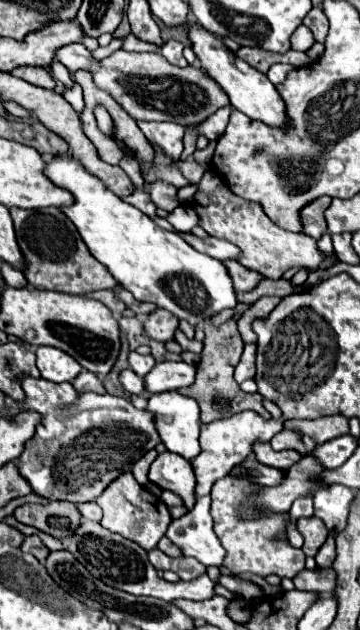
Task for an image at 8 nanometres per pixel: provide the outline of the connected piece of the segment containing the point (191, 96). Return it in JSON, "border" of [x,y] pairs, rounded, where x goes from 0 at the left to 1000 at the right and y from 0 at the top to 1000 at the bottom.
{"border":[[[225,68],[181,71],[153,87],[192,113],[247,110],[264,132],[303,144],[314,157],[381,192],[481,192],[492,198],[525,202],[569,192],[592,176],[636,167],[631,151],[569,119],[569,113],[519,106],[481,106],[447,84],[353,84],[319,81],[286,97],[264,97],[253,81]]]}

